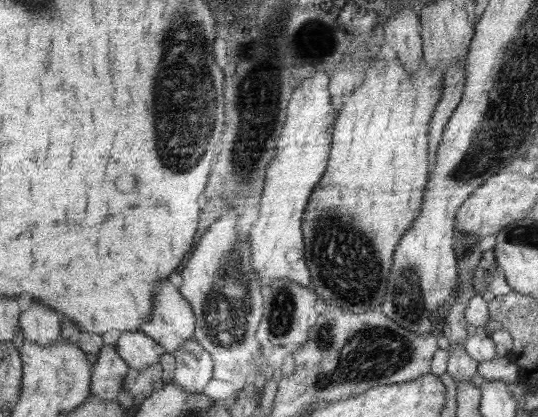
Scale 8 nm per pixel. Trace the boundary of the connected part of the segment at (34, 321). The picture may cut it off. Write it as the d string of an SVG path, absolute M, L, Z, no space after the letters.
M36 302L21 313L20 327L25 340L34 340L40 346L50 346L61 339L63 318L54 309Z

